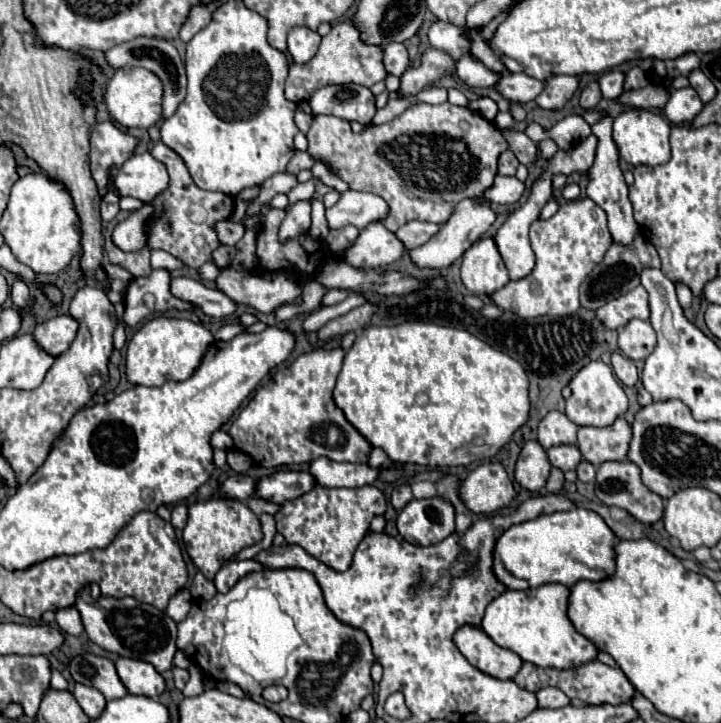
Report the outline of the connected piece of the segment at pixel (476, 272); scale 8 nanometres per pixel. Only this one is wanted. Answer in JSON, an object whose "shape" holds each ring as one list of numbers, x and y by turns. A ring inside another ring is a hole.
{"shape":[[491,237,479,239,463,253,461,281,475,295,491,295,509,281,501,253]]}

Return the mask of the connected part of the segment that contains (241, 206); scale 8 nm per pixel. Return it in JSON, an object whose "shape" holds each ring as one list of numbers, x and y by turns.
{"shape":[[235,199,235,207,233,207,233,213,231,213,231,221,243,221,243,217,245,217,245,213,247,213,247,207,249,205,253,205,255,203,255,199,249,199,249,201,245,201,245,199]]}

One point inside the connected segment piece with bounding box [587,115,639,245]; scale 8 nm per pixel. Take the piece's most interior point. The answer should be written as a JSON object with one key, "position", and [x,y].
{"position":[607,187]}

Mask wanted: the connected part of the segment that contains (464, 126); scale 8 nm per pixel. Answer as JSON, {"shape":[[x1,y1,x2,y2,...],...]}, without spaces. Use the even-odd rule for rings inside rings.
{"shape":[[451,103,413,105,389,123,367,125,363,133,353,133,345,119,315,115,307,139,307,151,333,167,353,191,369,191,387,201,391,213,383,225,389,231,413,219,445,223,461,199,481,197,493,185,497,157,507,149,505,137,493,123,467,107],[393,143,395,161,391,157]]}

